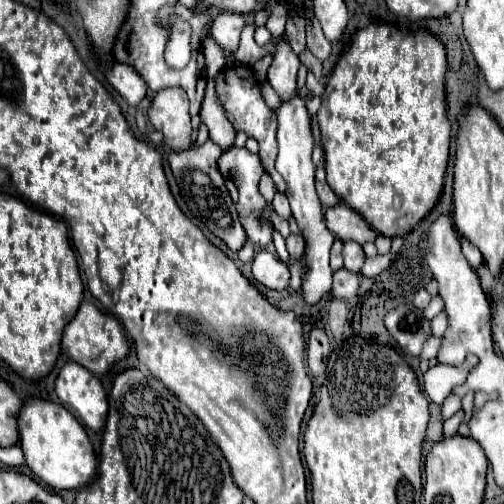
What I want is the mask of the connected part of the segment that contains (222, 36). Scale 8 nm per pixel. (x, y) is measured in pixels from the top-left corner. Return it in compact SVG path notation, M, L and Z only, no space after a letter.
M223 11L223 13L219 13L219 15L213 17L209 35L219 45L223 45L225 49L229 49L229 51L235 53L237 47L239 47L239 35L241 35L243 25L245 25L245 19L241 15L231 13L231 11Z

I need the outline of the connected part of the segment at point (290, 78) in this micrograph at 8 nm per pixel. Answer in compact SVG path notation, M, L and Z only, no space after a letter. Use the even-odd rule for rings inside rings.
M279 37L277 41L279 49L269 67L269 83L281 99L291 99L291 95L297 93L297 69L301 63L299 57L291 51L285 37Z

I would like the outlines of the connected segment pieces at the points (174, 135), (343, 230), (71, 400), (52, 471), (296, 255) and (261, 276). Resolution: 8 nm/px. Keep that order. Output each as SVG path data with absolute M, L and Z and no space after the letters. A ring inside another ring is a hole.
M179 87L163 89L155 93L149 113L147 113L151 125L163 133L165 143L173 149L187 149L191 145L189 133L189 99L185 97L185 91Z
M337 203L335 207L327 207L325 209L325 223L329 227L329 231L341 239L341 241L357 241L357 243L365 243L365 241L375 241L377 233L373 229L369 229L369 225L363 221L363 217L353 211L347 203Z
M69 361L63 365L55 381L55 391L91 431L101 431L105 427L109 411L107 391L93 373L83 369L79 363Z
M29 399L19 415L19 433L27 467L47 485L55 489L77 491L95 481L97 477L95 449L85 429L65 407L41 399Z
M291 233L289 237L285 237L285 245L287 245L287 251L289 251L291 259L301 259L301 255L303 255L303 251L305 251L303 237L301 237L301 235Z
M267 249L255 253L251 261L251 269L253 269L253 277L269 289L285 289L289 285L289 267Z

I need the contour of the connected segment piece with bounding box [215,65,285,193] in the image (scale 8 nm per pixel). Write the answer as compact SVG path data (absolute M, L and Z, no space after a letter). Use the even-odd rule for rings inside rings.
M229 65L223 67L221 73L215 77L215 93L217 99L223 107L231 109L233 117L233 127L245 131L247 137L253 137L259 143L259 159L265 169L265 173L275 181L275 187L279 193L285 193L285 181L283 177L275 171L275 155L277 155L277 143L275 143L275 115L271 115L271 109L265 105L259 83L253 79L251 67L245 65ZM223 87L223 89L221 89Z

